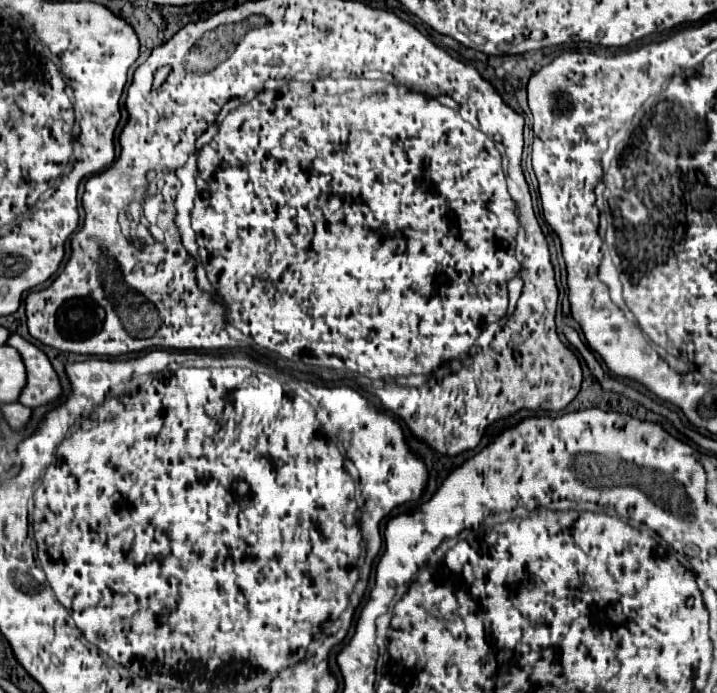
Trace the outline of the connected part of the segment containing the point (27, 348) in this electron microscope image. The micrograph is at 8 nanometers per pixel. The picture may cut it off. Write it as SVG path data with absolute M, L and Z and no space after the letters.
M11 335L7 339L7 345L19 351L27 369L27 383L19 395L19 403L33 409L55 401L61 395L61 387L59 377L53 371L47 355L39 347L25 341L21 335Z

